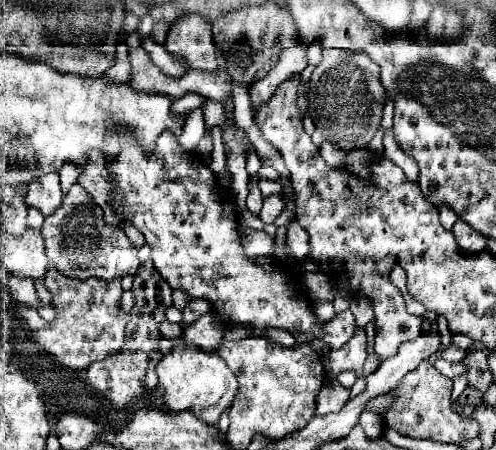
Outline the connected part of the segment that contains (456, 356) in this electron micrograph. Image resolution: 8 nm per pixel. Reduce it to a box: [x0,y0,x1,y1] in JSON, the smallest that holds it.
[436,346,466,364]

